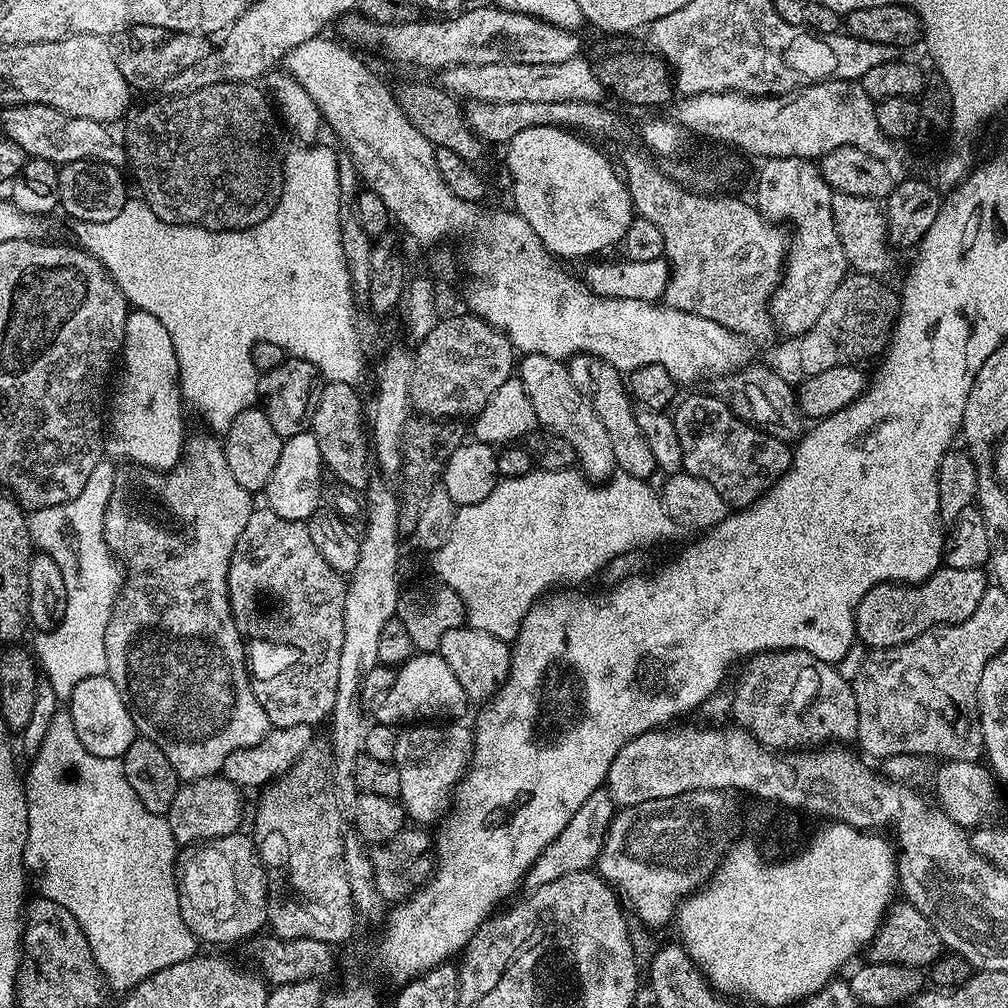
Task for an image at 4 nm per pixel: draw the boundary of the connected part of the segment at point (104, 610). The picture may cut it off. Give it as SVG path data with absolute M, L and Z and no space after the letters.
M101 462L94 466L94 474L90 474L78 498L58 506L46 506L28 517L33 545L54 558L54 562L58 562L58 570L62 570L62 578L66 582L66 618L56 628L39 633L35 637L37 640L34 647L36 661L42 667L43 679L51 684L60 702L72 699L74 686L82 682L82 678L103 676L108 671L106 626L110 626L110 614L116 599L120 597L126 575L104 537L104 516L108 512L112 489L117 483L117 473L112 473L108 462Z

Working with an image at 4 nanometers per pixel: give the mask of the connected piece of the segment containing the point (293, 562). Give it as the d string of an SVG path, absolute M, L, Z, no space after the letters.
M267 506L257 507L250 514L250 522L246 522L246 530L238 538L234 546L234 554L228 563L228 605L232 607L232 617L236 620L236 628L241 637L246 641L246 663L248 671L253 679L252 689L258 698L258 702L268 712L268 722L272 728L285 728L286 726L302 726L310 724L319 726L327 721L334 710L334 700L338 690L338 658L342 655L342 638L344 637L344 603L346 602L346 590L348 585L341 573L335 572L318 554L310 539L310 530L303 520L287 520L278 514L274 514Z

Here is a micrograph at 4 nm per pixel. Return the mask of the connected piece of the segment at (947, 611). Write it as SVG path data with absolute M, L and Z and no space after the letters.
M941 566L921 584L879 584L858 602L856 635L859 643L868 650L893 648L918 638L931 628L939 628L941 624L962 622L978 610L978 602L982 602L982 594L986 594L988 587L990 576L984 568L958 570L947 566Z

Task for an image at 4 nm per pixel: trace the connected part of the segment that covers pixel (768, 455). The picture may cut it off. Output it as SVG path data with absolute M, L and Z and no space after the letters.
M688 396L678 404L672 421L678 430L678 442L682 442L683 471L710 482L733 509L747 508L759 500L792 465L793 449L785 441L738 418L719 396Z

